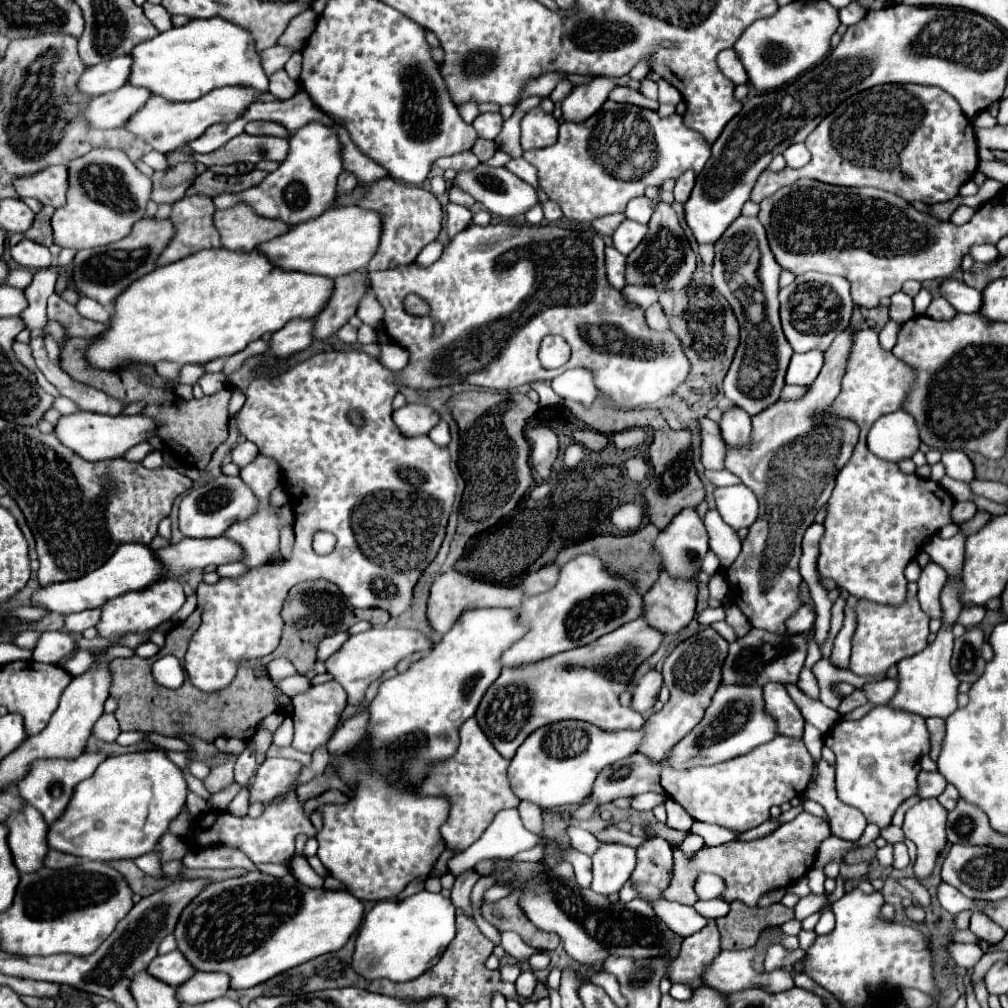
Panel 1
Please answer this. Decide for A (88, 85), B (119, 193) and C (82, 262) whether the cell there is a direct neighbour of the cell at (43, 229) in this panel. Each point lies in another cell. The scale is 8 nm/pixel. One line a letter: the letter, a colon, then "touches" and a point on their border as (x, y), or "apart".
A: apart
B: touches (51, 226)
C: apart

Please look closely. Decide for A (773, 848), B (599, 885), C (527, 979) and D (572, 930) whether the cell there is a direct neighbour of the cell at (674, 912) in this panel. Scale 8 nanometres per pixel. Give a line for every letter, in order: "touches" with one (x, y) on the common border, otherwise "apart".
A: touches (677, 902)
B: apart
C: apart
D: touches (664, 921)

